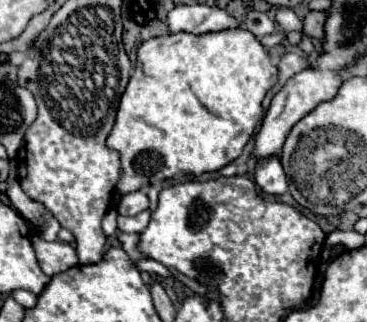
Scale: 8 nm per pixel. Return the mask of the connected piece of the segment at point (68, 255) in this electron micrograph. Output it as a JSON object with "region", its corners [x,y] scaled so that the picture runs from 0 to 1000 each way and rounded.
{"region":[[[90,730],[90,767],[95,767],[95,786],[101,786],[101,804],[106,804],[106,823],[117,835],[123,854],[144,860],[155,848],[172,848],[183,842],[188,829],[204,829],[215,811],[210,811],[210,786],[199,773],[199,761],[188,755],[172,755],[172,748],[117,748],[106,736]]]}

